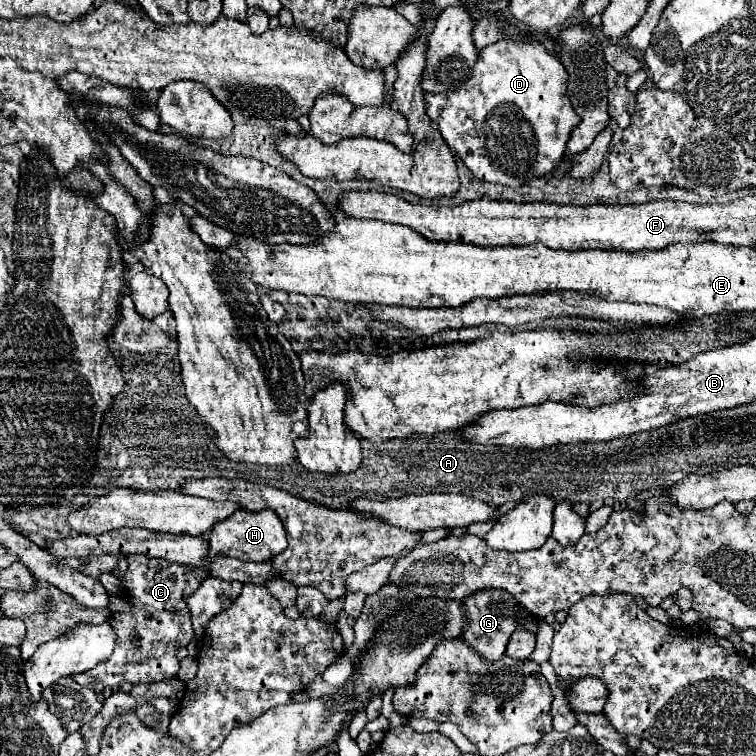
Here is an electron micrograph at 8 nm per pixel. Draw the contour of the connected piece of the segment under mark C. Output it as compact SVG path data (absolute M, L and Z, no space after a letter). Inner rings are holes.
M129 555L129 569L121 579L125 597L133 603L131 613L115 613L111 617L111 627L117 635L115 649L109 659L97 667L72 678L85 687L101 693L105 687L119 689L123 683L153 683L161 679L171 679L179 671L179 659L175 657L181 645L193 639L191 611L185 603L199 583L209 575L207 569L197 569L181 563L171 563L167 559L147 559L147 555ZM131 635L139 637L139 647L131 643Z

